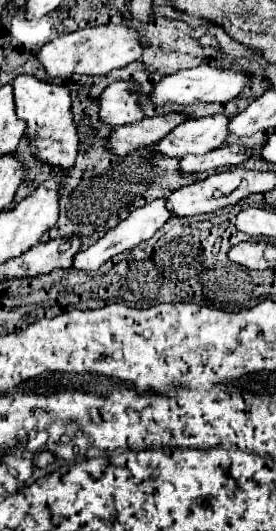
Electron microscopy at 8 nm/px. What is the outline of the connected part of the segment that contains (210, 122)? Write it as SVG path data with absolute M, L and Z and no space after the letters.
M224 114L190 118L174 128L168 136L164 136L154 150L162 156L182 158L186 154L206 154L214 148L220 148L228 134L230 118Z

